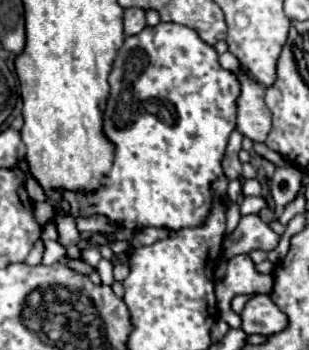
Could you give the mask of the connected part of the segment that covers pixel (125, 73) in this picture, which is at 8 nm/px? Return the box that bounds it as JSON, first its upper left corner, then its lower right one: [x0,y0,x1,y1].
[80,21,240,231]

